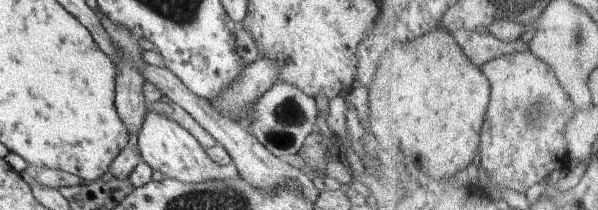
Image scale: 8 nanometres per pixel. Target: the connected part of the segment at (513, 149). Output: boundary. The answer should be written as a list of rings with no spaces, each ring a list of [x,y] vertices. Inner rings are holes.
[[[534,51],[496,59],[482,68],[494,85],[494,93],[483,128],[481,167],[493,184],[527,193],[555,169],[564,171],[571,163],[565,127],[575,103],[555,67]]]

